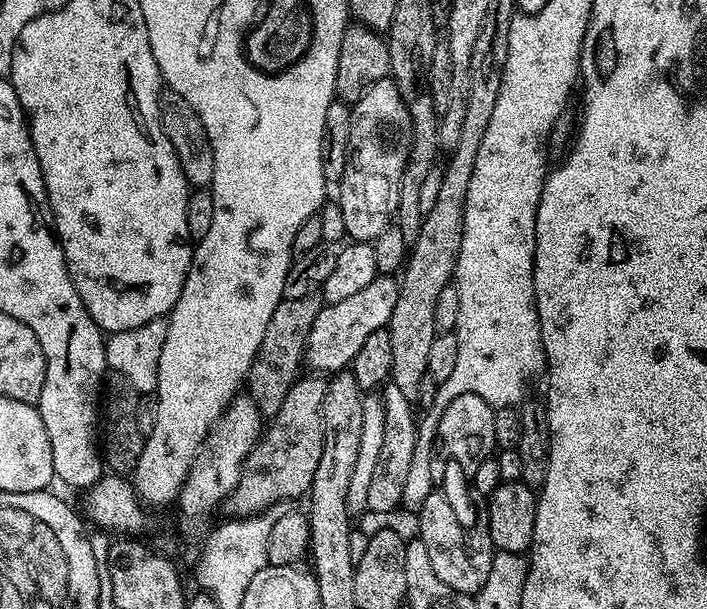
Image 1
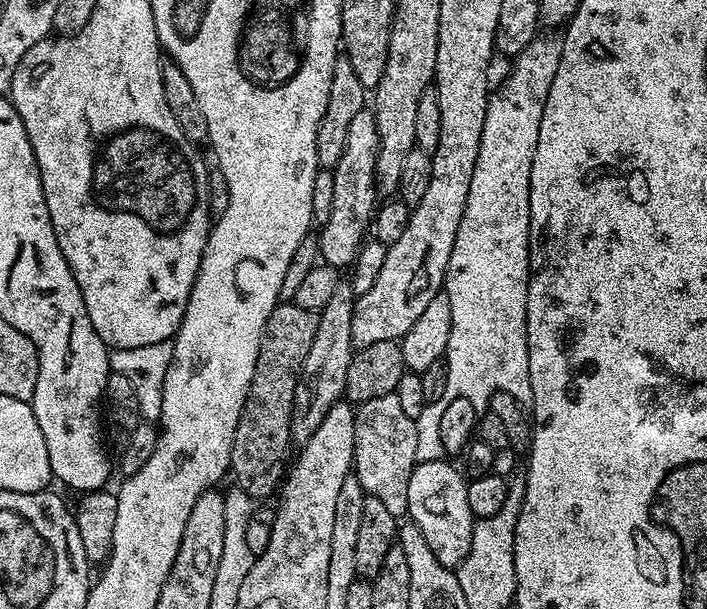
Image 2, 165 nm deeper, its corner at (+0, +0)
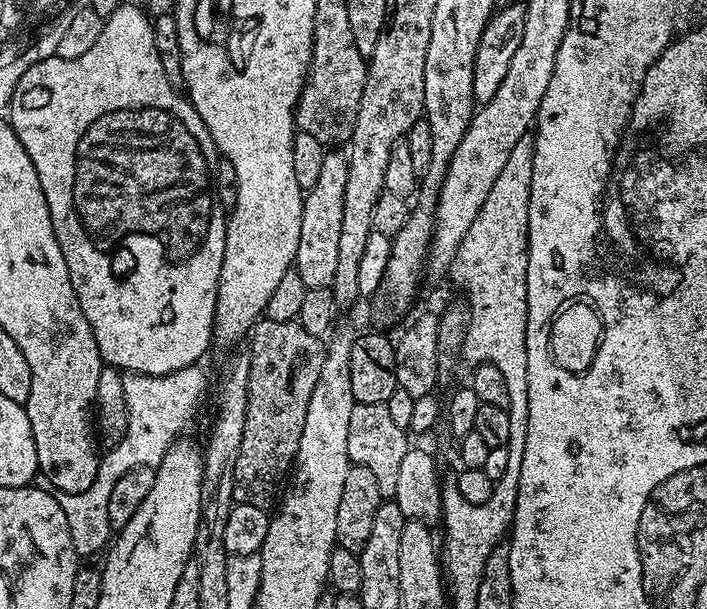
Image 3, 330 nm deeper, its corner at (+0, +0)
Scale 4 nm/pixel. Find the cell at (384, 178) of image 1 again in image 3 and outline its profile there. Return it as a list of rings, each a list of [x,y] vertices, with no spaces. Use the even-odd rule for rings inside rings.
[[[325,151],[322,171],[314,187],[307,189],[302,206],[302,234],[298,234],[298,250],[294,270],[309,288],[331,288],[338,267],[338,241],[342,234],[342,208],[346,198],[348,158],[343,151]]]

